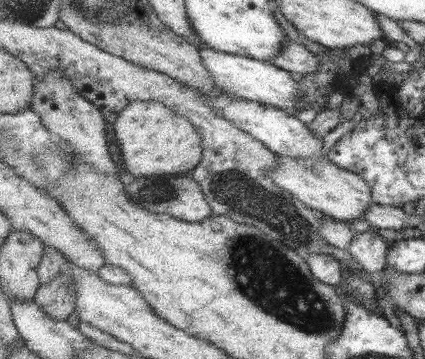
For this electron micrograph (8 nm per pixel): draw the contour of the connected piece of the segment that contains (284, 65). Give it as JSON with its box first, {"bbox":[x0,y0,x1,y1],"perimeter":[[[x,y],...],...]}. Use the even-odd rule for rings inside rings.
{"bbox":[269,40,318,75],"perimeter":[[[285,40],[282,50],[269,60],[273,65],[293,75],[310,74],[317,71],[318,59],[307,47]]]}

